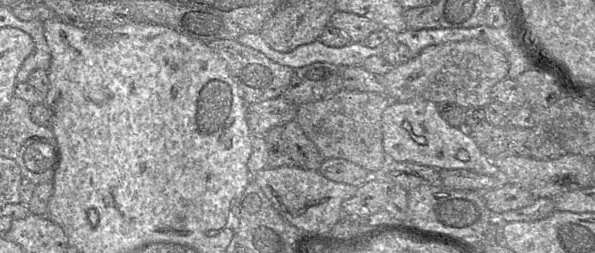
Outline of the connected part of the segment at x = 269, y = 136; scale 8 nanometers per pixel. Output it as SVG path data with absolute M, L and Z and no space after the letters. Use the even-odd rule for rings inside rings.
M296 120L272 128L265 136L268 167L293 166L319 171L324 157Z

